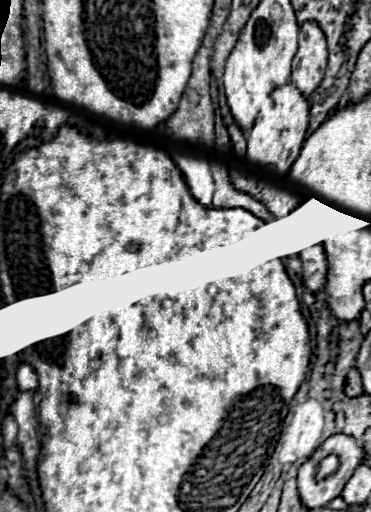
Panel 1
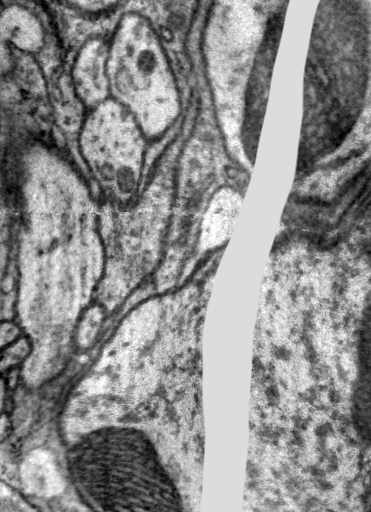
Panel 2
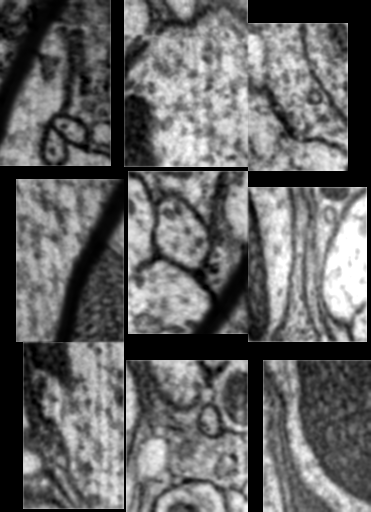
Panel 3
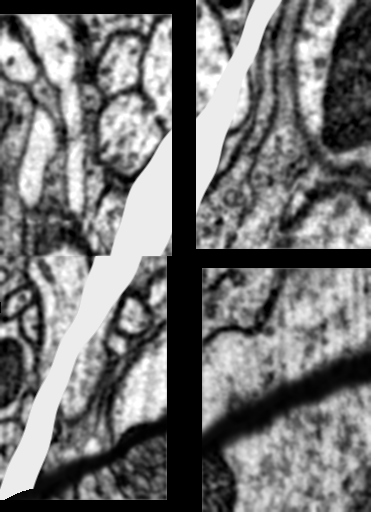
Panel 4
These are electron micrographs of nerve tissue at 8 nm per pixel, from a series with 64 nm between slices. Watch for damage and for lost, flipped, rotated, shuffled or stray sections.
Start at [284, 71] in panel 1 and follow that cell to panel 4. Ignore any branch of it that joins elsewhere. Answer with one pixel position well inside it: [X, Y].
[200, 62]

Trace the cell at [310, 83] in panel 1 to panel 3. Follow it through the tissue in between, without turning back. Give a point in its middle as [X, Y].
[181, 235]

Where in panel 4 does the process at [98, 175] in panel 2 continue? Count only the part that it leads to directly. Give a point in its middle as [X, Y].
[129, 136]

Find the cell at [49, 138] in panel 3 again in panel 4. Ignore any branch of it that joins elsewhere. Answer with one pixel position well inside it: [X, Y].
[31, 318]

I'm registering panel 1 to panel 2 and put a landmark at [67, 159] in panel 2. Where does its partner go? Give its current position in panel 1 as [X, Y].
[325, 131]

